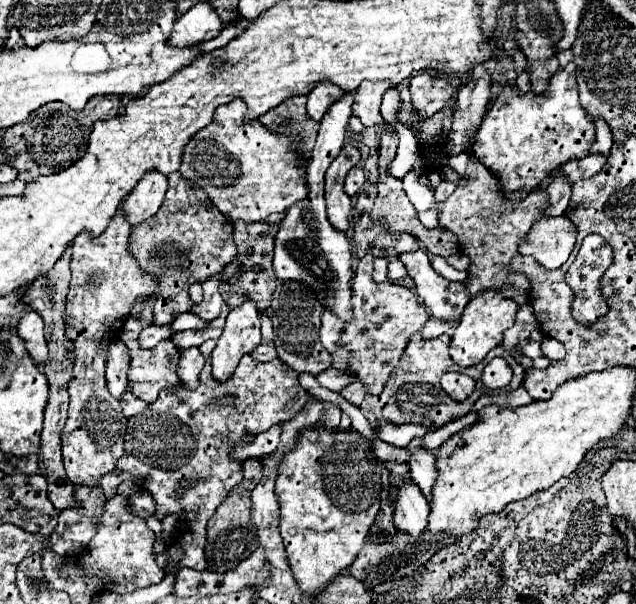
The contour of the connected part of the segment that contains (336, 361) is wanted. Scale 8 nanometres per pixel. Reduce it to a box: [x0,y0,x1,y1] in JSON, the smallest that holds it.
[320,255,430,395]

